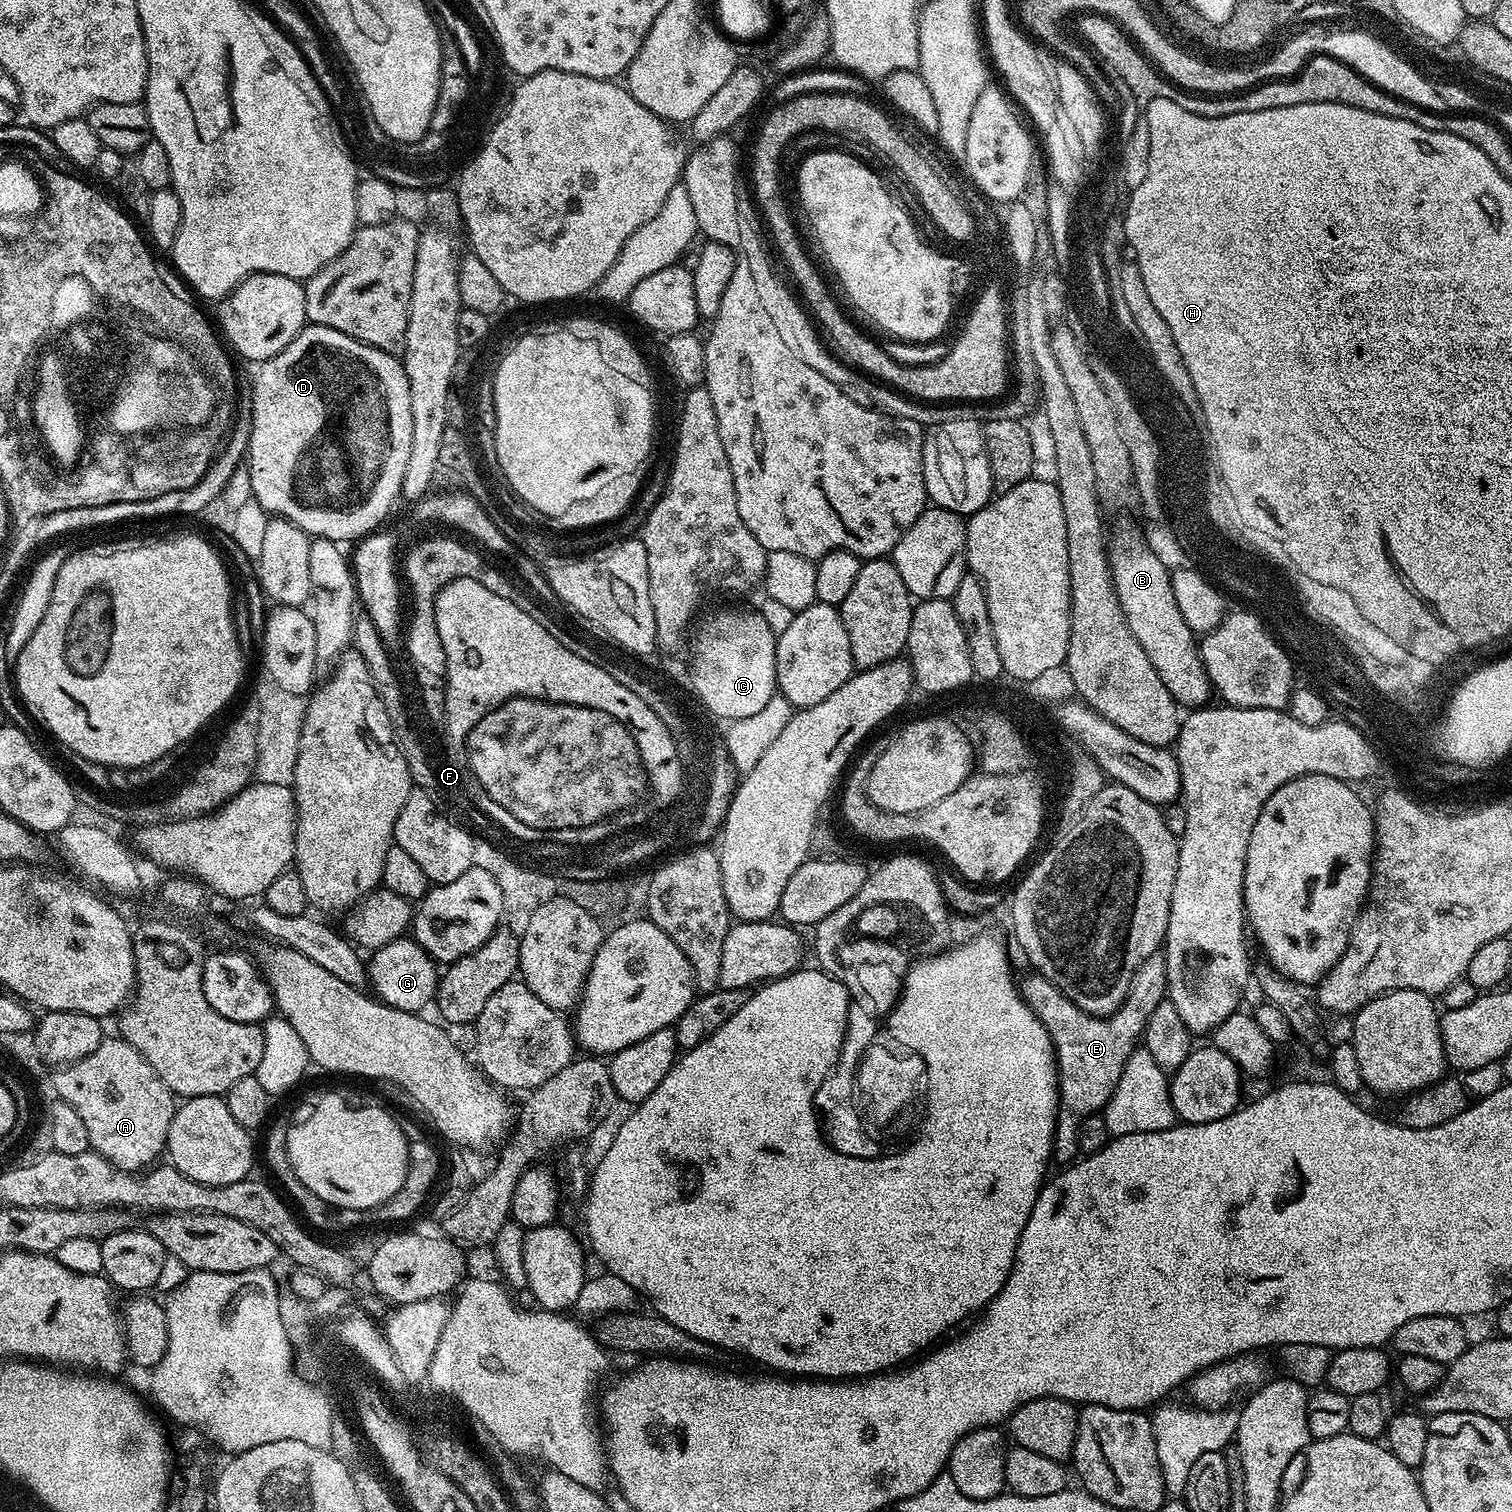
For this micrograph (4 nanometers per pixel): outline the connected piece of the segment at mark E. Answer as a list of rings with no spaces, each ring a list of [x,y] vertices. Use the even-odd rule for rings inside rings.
[[[1158,951],[1138,970],[1132,979],[1130,990],[1121,1002],[1119,1010],[1103,1022],[1086,1021],[1086,1013],[1070,1002],[1045,976],[1031,974],[1019,981],[1018,987],[1024,1001],[1046,1026],[1056,1051],[1056,1073],[1060,1076],[1060,1109],[1056,1111],[1056,1129],[1052,1139],[1052,1155],[1055,1163],[1067,1166],[1081,1155],[1078,1144],[1079,1127],[1090,1115],[1099,1113],[1112,1096],[1123,1076],[1123,1068],[1132,1052],[1141,1043],[1150,1014],[1157,1009],[1168,994],[1168,967],[1163,951]]]

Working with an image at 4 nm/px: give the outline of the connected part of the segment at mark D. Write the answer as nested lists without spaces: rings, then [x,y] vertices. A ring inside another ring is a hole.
[[[309,323],[296,335],[294,342],[290,342],[290,346],[286,346],[286,350],[282,350],[274,358],[263,361],[259,368],[260,373],[257,374],[256,381],[253,382],[252,389],[250,389],[253,428],[246,457],[246,467],[255,503],[260,503],[266,511],[272,512],[268,514],[289,520],[291,524],[298,526],[312,538],[356,542],[367,536],[369,532],[377,531],[383,525],[380,523],[391,514],[392,507],[401,499],[403,475],[406,471],[406,462],[410,457],[412,434],[410,382],[404,373],[403,363],[388,352],[383,352],[374,346],[363,344],[342,334],[342,330],[330,330],[330,326]],[[280,448],[285,448],[286,451],[293,452],[296,456],[308,457],[305,460],[292,460],[289,464],[283,464],[280,461]]]

